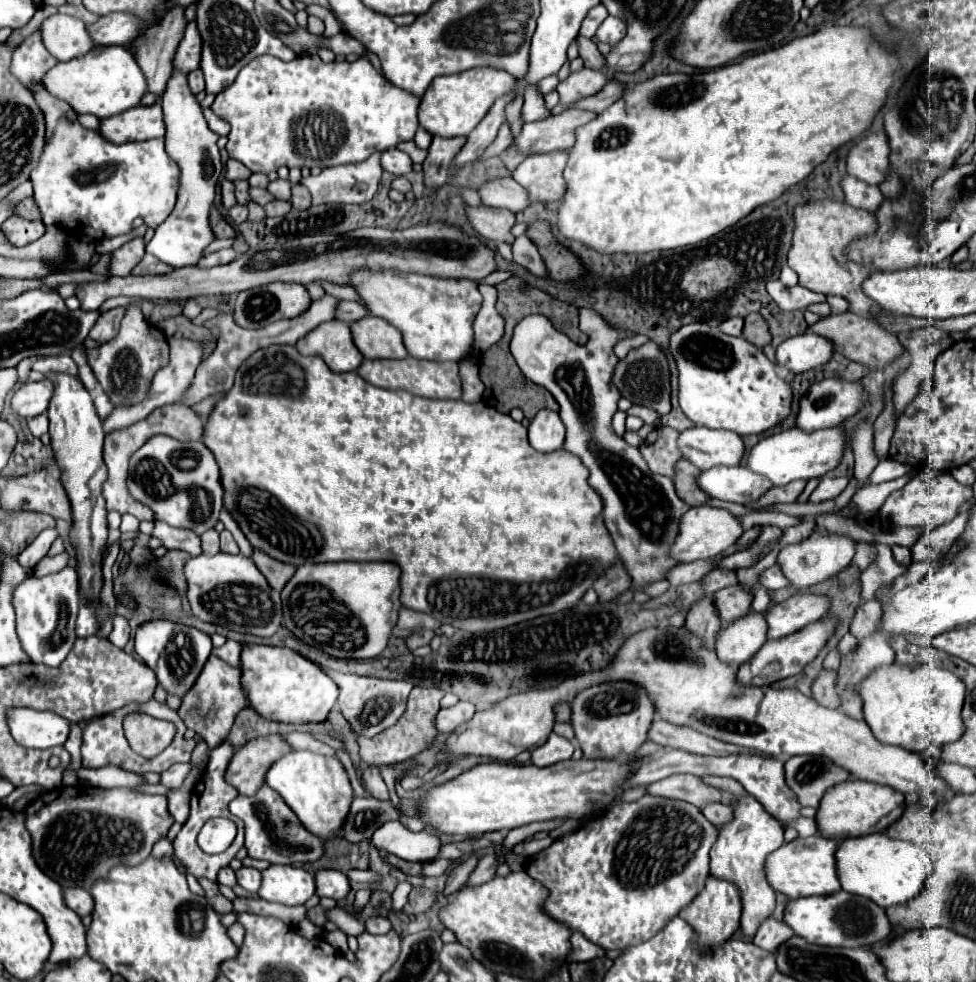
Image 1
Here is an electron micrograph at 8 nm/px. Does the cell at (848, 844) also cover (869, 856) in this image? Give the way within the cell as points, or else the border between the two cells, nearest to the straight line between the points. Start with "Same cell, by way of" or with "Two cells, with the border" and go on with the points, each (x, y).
Same cell, by way of (857, 853)

